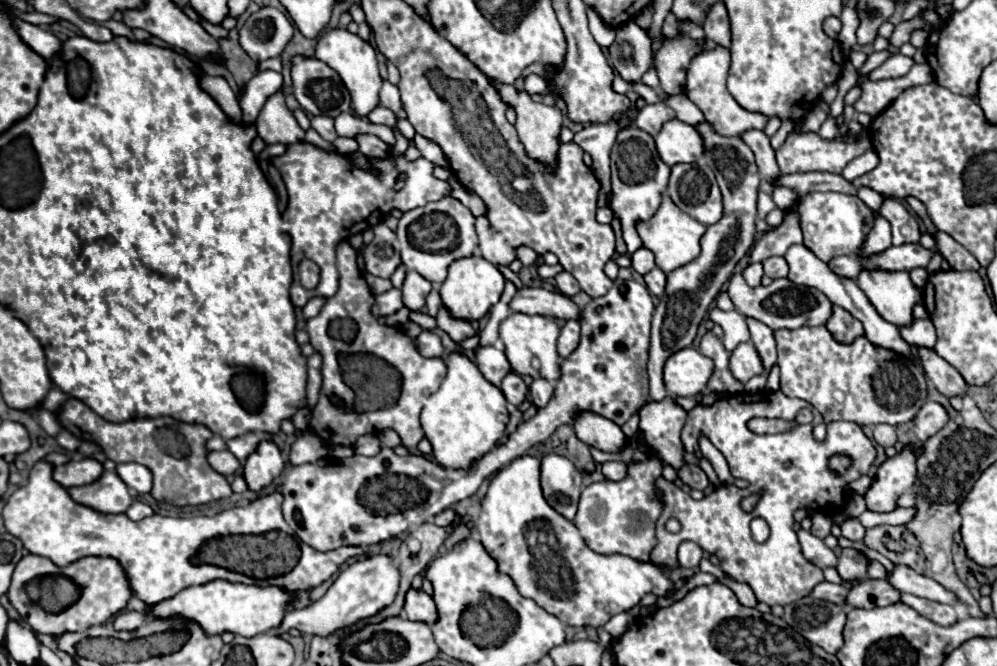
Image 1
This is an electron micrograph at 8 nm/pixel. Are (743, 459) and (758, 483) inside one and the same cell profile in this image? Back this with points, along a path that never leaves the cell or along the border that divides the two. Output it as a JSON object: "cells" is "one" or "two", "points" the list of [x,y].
{"cells":"one","points":[[761,481]]}

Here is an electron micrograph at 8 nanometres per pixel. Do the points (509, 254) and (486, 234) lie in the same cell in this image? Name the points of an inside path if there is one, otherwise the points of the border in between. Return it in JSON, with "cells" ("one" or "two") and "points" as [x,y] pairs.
{"cells":"one","points":[[494,246]]}

